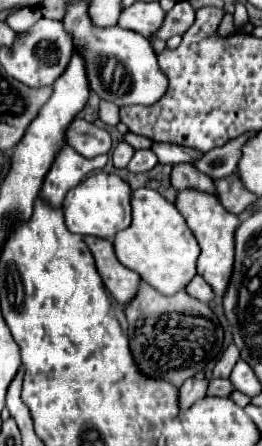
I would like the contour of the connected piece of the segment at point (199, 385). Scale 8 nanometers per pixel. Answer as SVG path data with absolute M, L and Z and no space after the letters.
M189 378L185 380L185 384L179 388L179 402L181 402L181 410L191 408L199 398L203 398L207 394L207 386L209 380L199 380L199 378Z

